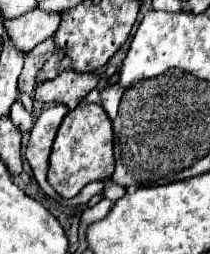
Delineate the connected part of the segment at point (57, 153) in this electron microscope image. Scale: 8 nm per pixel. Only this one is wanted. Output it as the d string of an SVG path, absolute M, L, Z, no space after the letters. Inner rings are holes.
M82 102L64 118L50 154L48 182L62 198L74 198L88 182L106 180L114 172L114 132L106 110L100 104Z

